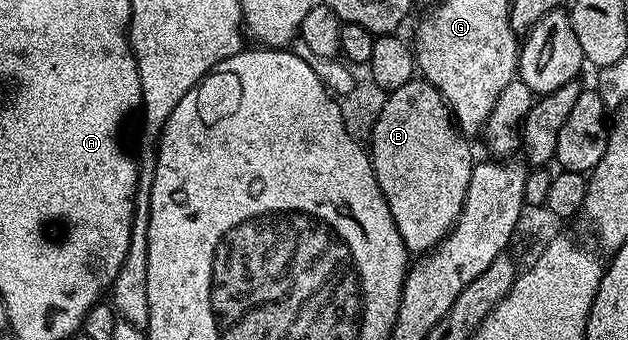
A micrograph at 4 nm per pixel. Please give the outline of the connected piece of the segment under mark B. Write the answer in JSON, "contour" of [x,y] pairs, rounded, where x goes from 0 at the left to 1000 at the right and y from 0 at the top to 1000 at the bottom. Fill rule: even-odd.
{"contour":[[[661,235],[613,279],[608,326],[600,326],[586,403],[586,450],[605,565],[624,624],[624,647],[637,682],[648,738],[670,753],[705,712],[726,659],[739,612],[739,576],[745,576],[745,529],[752,529],[752,494],[758,474],[748,456],[744,397],[729,376],[717,315],[701,282],[697,262],[682,238]]]}

